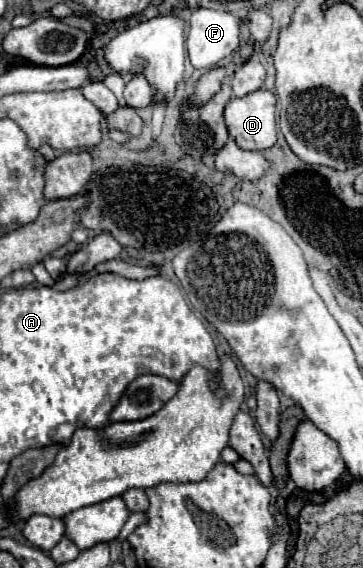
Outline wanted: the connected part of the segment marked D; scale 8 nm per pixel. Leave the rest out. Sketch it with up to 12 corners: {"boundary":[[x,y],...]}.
{"boundary":[[257,89],[225,107],[247,151],[277,141],[275,95]]}

